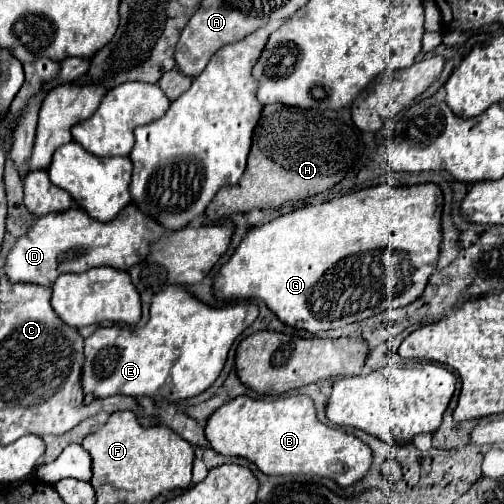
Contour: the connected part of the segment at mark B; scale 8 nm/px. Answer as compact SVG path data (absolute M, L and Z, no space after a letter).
M308 395L256 401L236 397L226 401L206 423L210 447L226 457L244 457L264 475L318 475L346 489L368 475L374 453L352 433L332 429L318 421L314 401Z

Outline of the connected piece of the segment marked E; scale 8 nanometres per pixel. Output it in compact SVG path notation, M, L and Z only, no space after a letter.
M166 287L152 297L150 319L144 327L100 327L84 341L84 367L82 367L82 389L84 395L94 395L96 399L106 399L112 395L132 395L132 397L152 397L156 403L168 401L178 403L182 399L196 397L204 393L220 375L228 351L234 339L258 317L258 307L254 303L230 303L228 307L208 307L194 299L186 289Z

